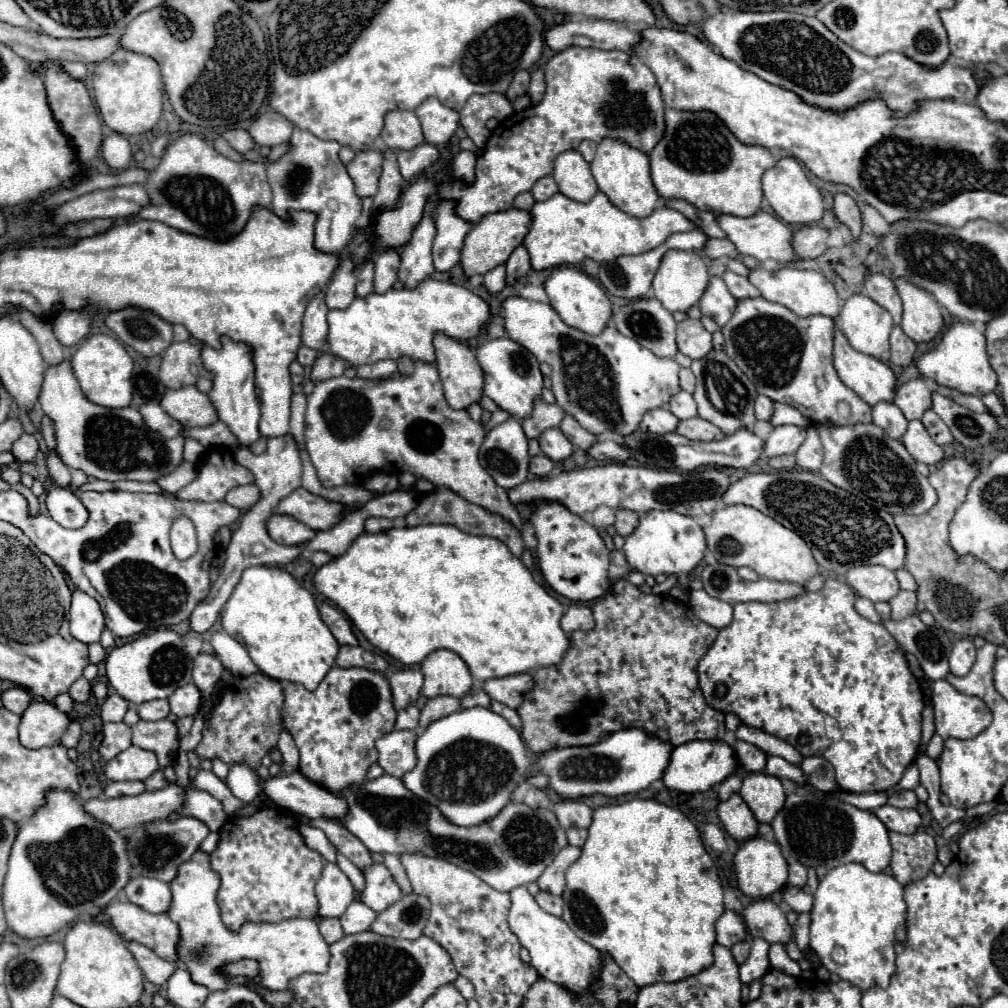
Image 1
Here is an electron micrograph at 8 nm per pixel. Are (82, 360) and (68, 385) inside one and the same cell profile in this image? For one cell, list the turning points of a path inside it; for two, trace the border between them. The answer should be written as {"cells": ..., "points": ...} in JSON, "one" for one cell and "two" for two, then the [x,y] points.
{"cells":"two","points":[[70,356],[72,368],[80,383],[81,391],[90,402],[109,409],[125,408],[134,404]]}

